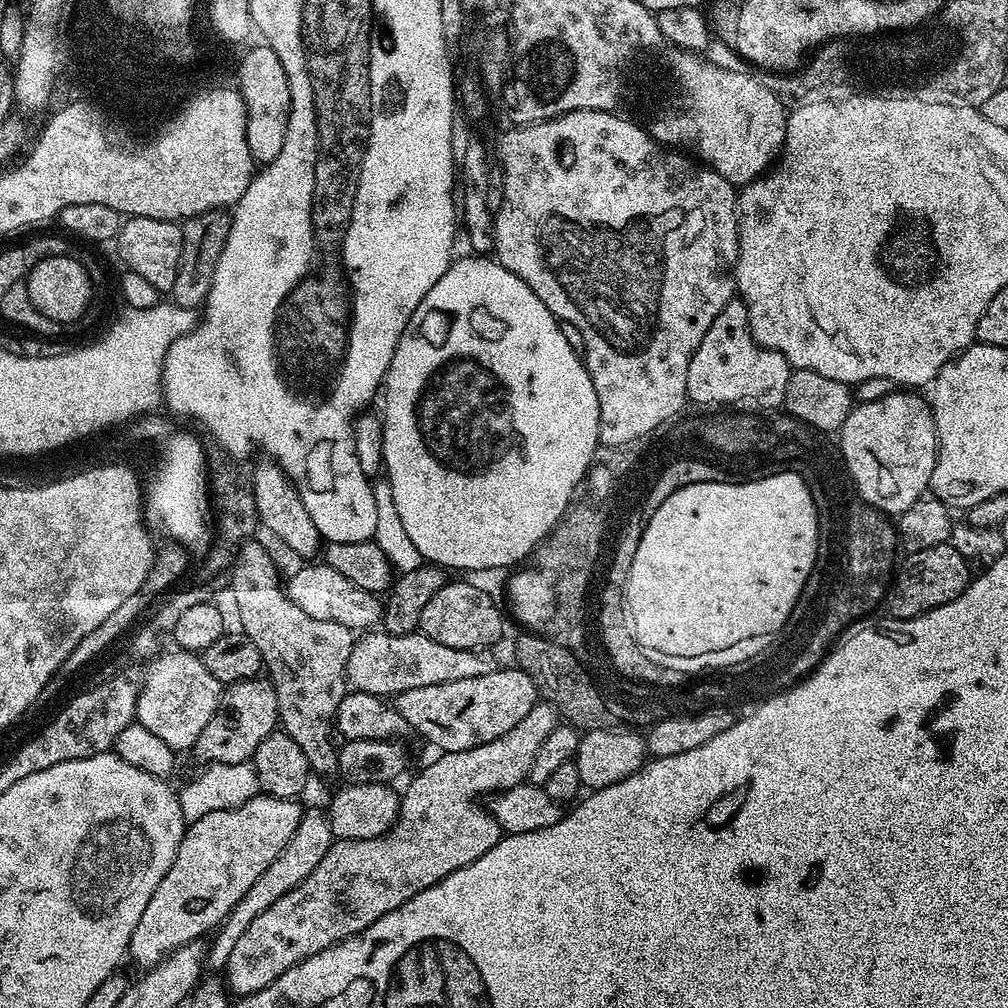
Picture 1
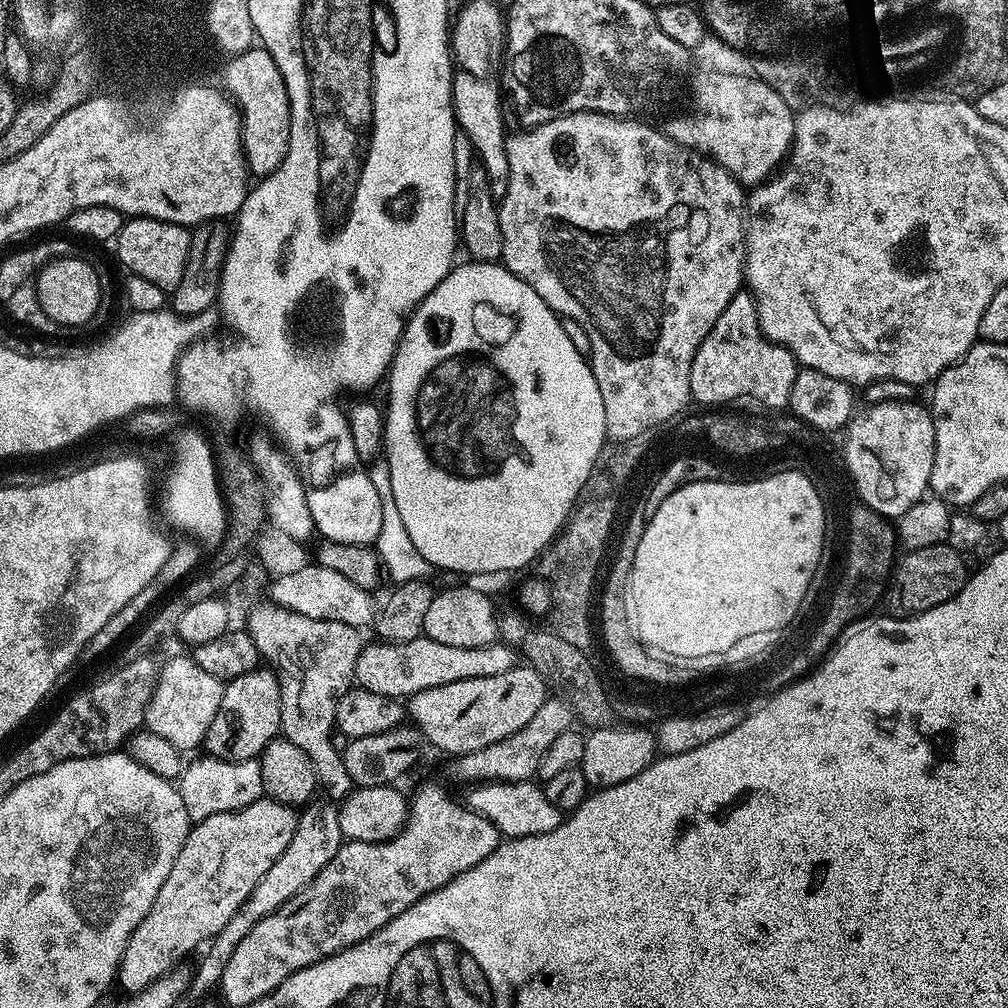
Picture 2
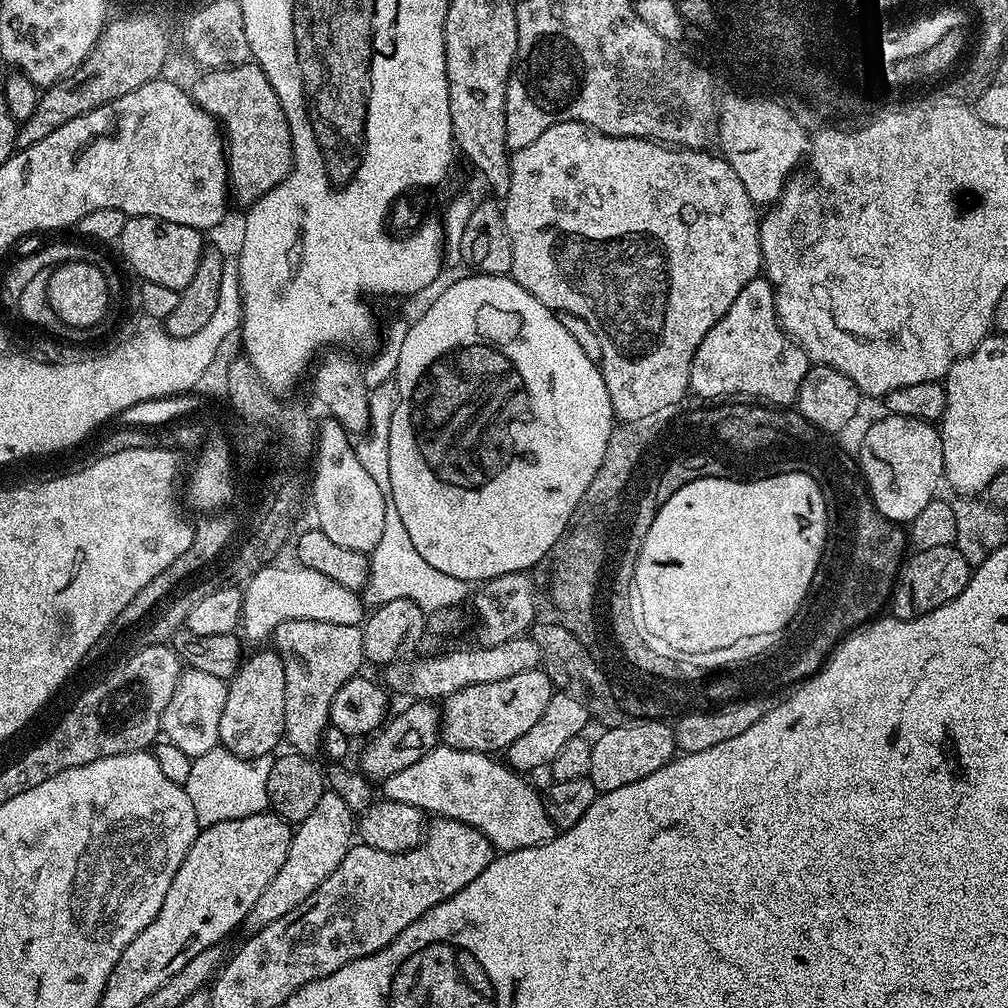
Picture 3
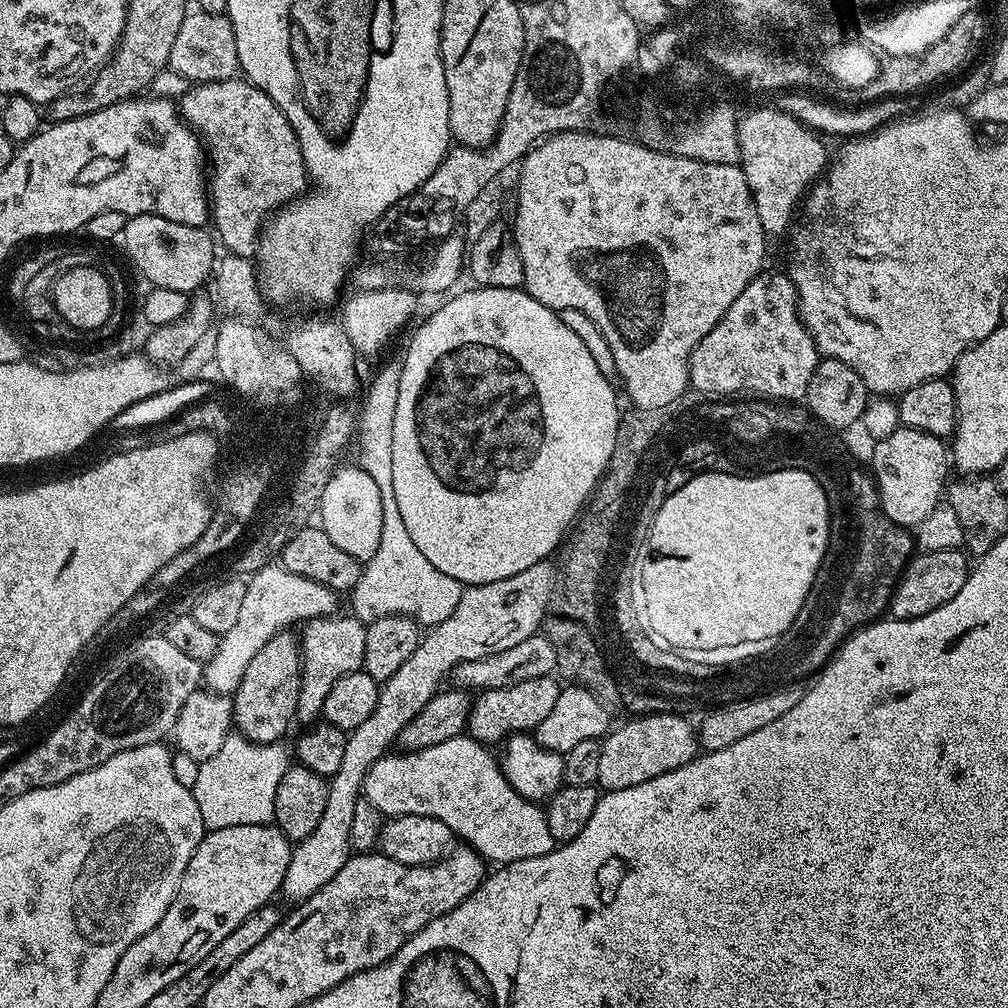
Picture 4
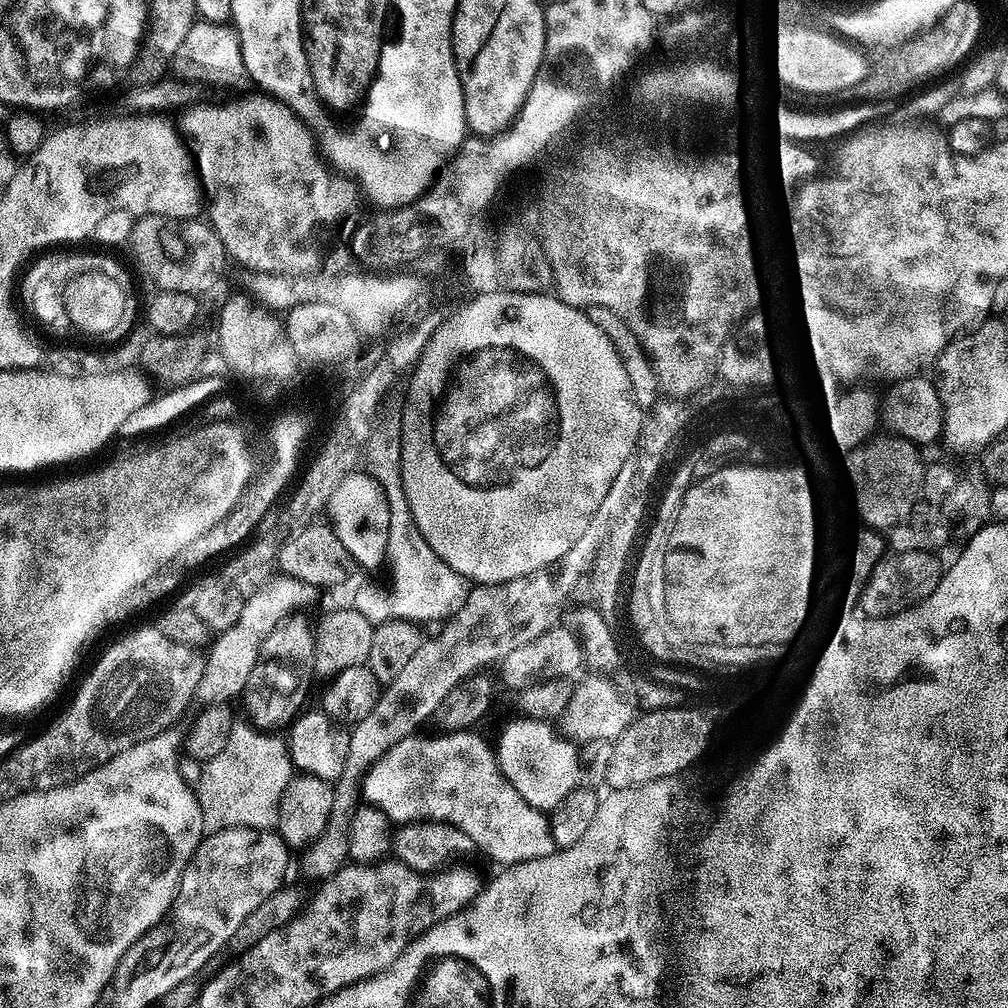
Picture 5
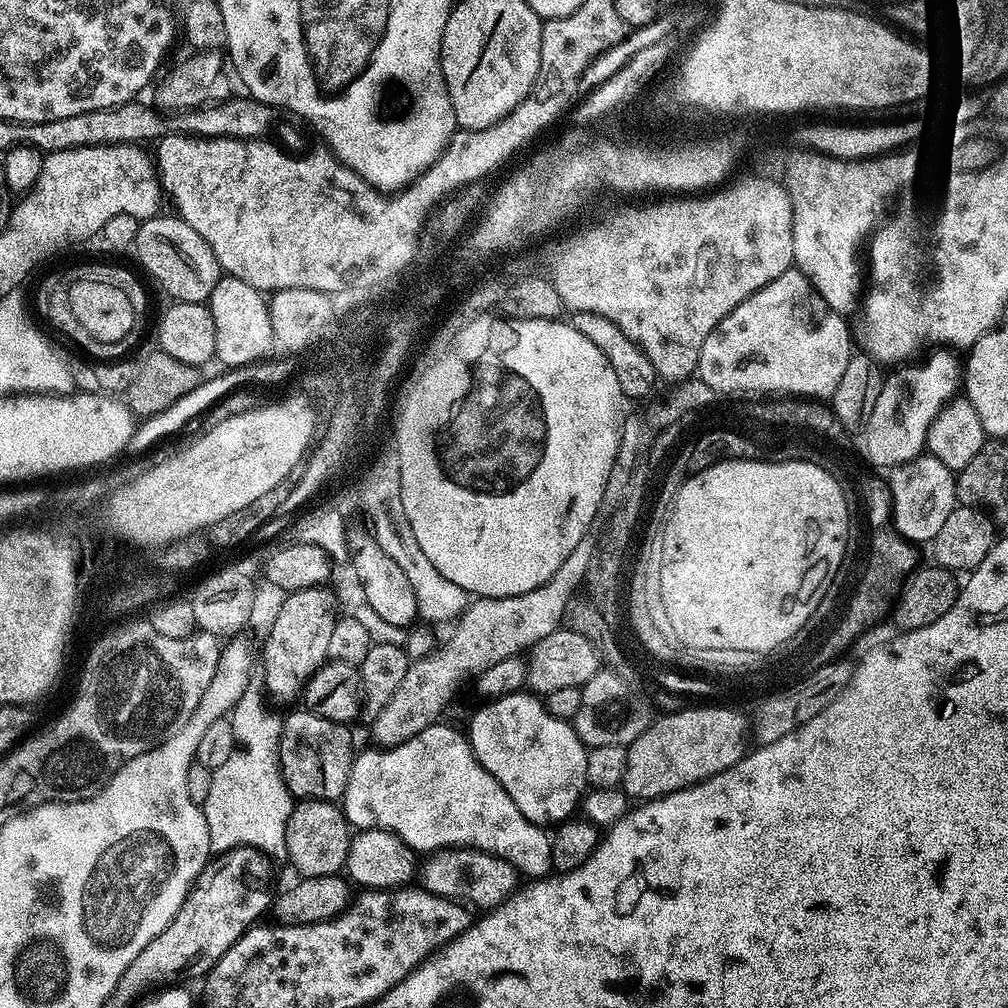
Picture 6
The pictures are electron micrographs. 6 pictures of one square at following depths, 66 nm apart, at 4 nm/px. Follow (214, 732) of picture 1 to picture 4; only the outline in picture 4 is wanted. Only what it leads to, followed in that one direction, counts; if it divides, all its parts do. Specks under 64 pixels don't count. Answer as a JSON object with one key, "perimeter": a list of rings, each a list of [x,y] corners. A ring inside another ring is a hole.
{"perimeter":[[[291,631],[279,632],[246,666],[242,682],[232,697],[232,723],[235,731],[255,744],[283,741],[288,727],[296,720],[296,699],[300,689],[300,645]]]}

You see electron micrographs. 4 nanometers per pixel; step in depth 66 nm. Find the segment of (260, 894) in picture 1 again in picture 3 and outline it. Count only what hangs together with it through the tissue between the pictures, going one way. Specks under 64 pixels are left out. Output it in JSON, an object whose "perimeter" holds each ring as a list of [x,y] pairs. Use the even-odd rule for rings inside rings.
{"perimeter":[[[325,790],[322,798],[318,798],[318,806],[310,810],[305,820],[295,825],[290,842],[290,850],[286,850],[286,862],[282,862],[282,870],[274,874],[274,882],[262,890],[262,898],[254,902],[250,914],[246,914],[242,925],[245,933],[251,934],[270,926],[270,922],[278,922],[282,914],[290,914],[294,906],[302,906],[334,870],[338,870],[342,858],[346,858],[348,849],[354,844],[354,813],[337,792]]]}

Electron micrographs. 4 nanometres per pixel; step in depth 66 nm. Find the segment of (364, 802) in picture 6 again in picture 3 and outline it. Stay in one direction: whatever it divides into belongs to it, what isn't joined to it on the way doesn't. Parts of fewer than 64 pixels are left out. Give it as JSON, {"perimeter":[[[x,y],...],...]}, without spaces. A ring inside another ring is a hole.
{"perimeter":[[[438,746],[430,754],[418,758],[414,766],[406,766],[406,770],[398,770],[382,781],[383,795],[394,802],[406,802],[410,806],[418,806],[425,814],[435,814],[440,818],[457,820],[478,829],[492,844],[493,849],[500,852],[522,850],[526,846],[545,844],[557,835],[558,829],[546,814],[544,797],[535,792],[527,784],[521,773],[508,767],[507,763],[498,761],[486,752],[471,752],[461,748]]]}

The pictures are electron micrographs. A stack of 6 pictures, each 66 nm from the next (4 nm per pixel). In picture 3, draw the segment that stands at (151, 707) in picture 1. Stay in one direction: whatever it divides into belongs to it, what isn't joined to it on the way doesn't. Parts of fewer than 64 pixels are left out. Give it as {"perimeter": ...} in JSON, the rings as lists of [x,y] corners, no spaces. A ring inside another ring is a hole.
{"perimeter":[[[191,670],[181,671],[180,681],[174,690],[174,698],[170,698],[164,711],[162,732],[167,743],[178,746],[178,750],[184,751],[193,758],[217,747],[220,744],[218,724],[222,722],[222,710],[226,706],[227,693],[227,683],[214,678],[214,674],[202,674]]]}

